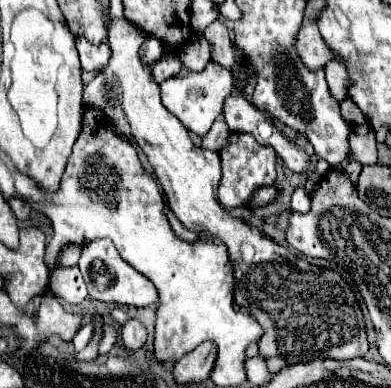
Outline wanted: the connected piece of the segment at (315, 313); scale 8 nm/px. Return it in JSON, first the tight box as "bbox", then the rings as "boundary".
{"bbox":[84,16,368,364],"boundary":[[[108,16],[106,18],[106,30],[108,30],[108,46],[112,50],[112,58],[104,70],[100,70],[94,80],[84,88],[84,108],[86,110],[100,110],[102,116],[112,124],[116,134],[120,138],[128,138],[132,144],[140,146],[142,152],[146,154],[150,166],[154,168],[154,176],[160,182],[166,198],[168,198],[168,208],[176,214],[176,218],[196,234],[202,234],[206,238],[220,240],[228,246],[230,258],[232,258],[232,268],[234,268],[234,302],[252,314],[260,326],[264,328],[262,338],[258,340],[258,356],[268,360],[268,358],[284,358],[286,364],[300,364],[300,362],[310,362],[310,360],[350,360],[356,356],[364,356],[368,352],[368,340],[364,332],[364,318],[358,306],[358,300],[348,286],[348,282],[332,272],[330,268],[318,268],[284,246],[276,244],[270,238],[264,238],[260,230],[252,230],[248,224],[242,220],[228,216],[222,206],[216,200],[216,186],[220,182],[220,158],[212,150],[204,150],[192,144],[188,130],[172,118],[172,114],[164,108],[160,100],[160,86],[152,76],[152,66],[154,62],[144,62],[140,58],[140,46],[144,44],[146,34],[132,26],[128,20],[118,20]]]}

